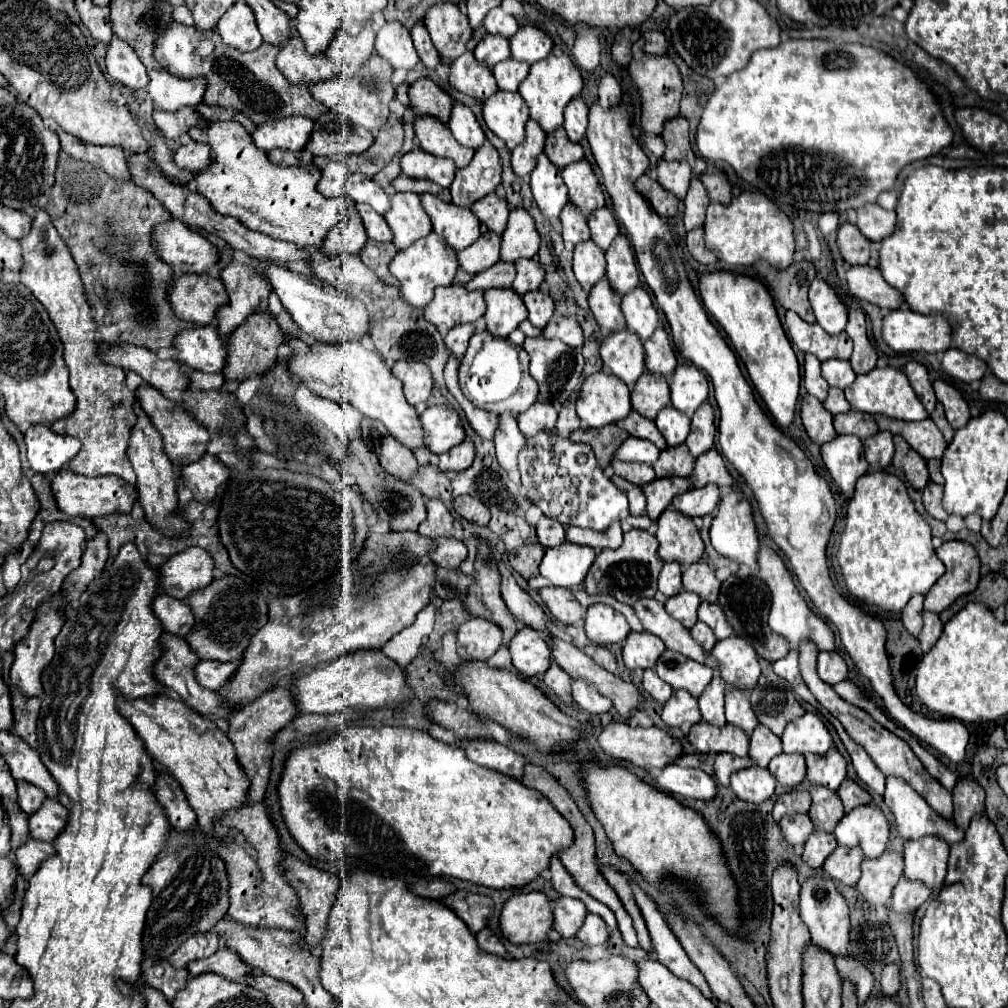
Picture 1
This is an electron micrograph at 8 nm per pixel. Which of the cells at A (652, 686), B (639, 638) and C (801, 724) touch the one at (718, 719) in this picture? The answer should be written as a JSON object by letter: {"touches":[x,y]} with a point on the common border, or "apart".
{"A":"apart","B":"apart","C":"apart"}

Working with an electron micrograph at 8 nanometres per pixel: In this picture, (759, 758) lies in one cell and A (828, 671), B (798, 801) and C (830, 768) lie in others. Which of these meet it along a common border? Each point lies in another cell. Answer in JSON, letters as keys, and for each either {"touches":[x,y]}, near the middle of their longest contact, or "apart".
{"A":"apart","B":"apart","C":"apart"}

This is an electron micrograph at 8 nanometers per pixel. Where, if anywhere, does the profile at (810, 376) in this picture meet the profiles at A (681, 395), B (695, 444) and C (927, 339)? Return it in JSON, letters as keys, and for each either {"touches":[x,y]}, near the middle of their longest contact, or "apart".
{"A":"apart","B":"apart","C":"apart"}

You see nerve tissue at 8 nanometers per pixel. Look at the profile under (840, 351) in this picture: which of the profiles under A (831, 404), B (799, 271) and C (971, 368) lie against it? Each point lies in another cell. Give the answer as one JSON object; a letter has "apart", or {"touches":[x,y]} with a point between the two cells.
{"A":"apart","B":{"touches":[800,316]},"C":"apart"}

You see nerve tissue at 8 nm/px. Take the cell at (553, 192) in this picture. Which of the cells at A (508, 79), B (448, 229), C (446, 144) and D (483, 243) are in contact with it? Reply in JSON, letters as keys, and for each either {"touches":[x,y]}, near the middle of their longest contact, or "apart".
{"A":"apart","B":"apart","C":"apart","D":"apart"}

